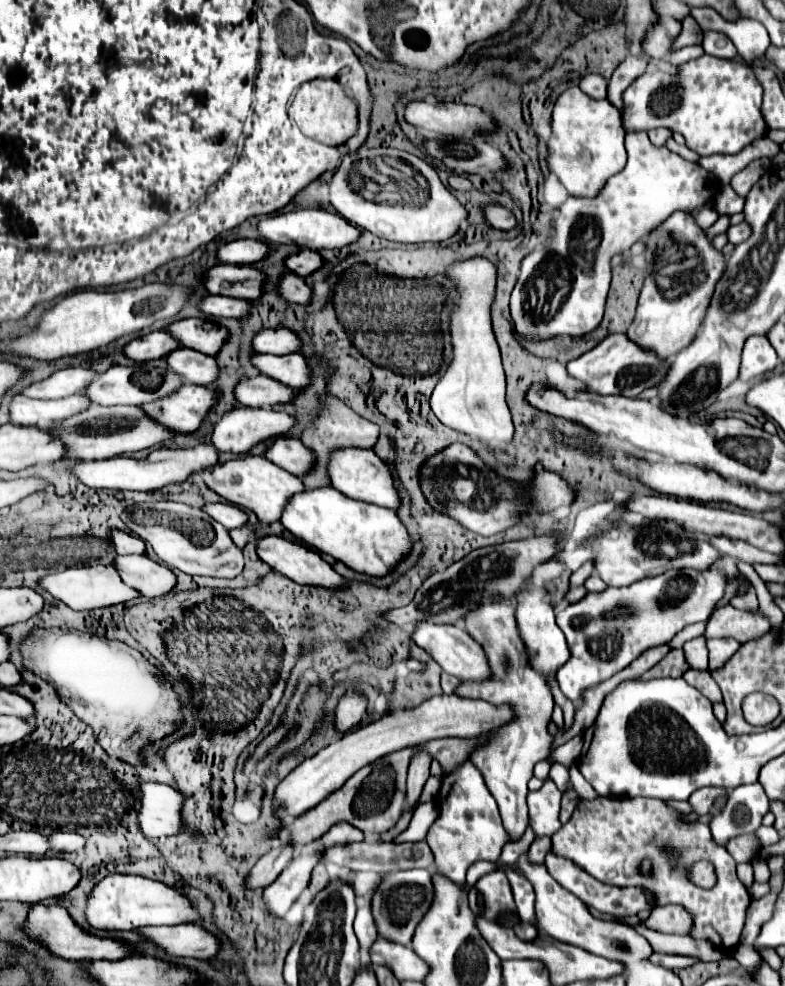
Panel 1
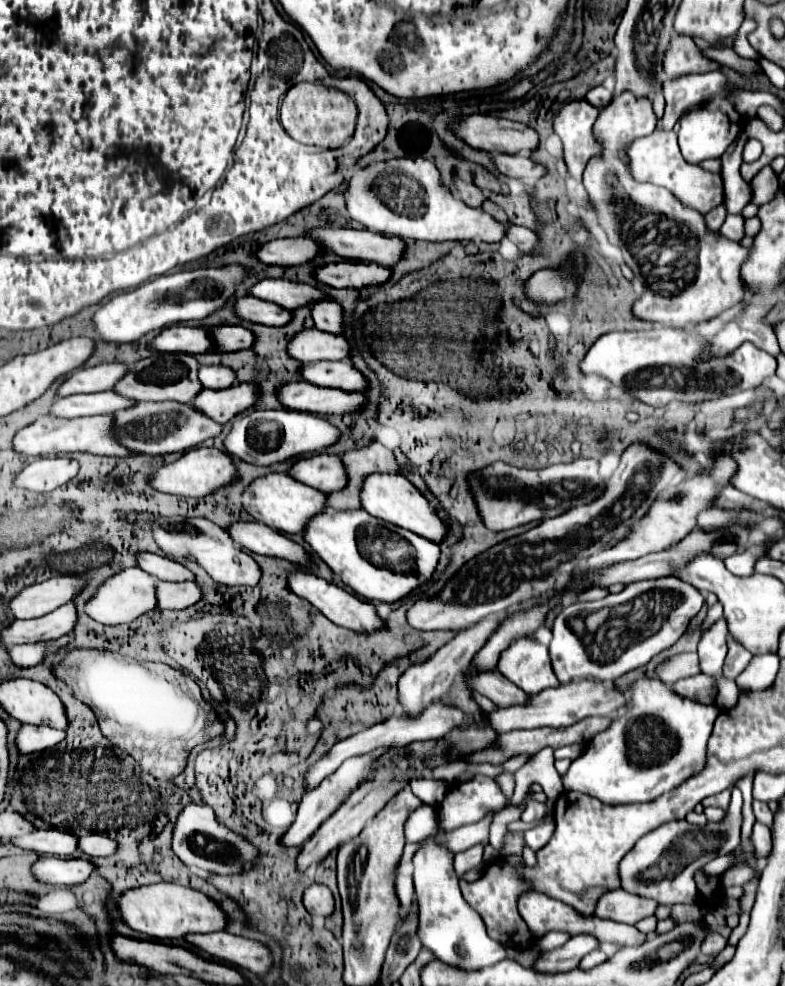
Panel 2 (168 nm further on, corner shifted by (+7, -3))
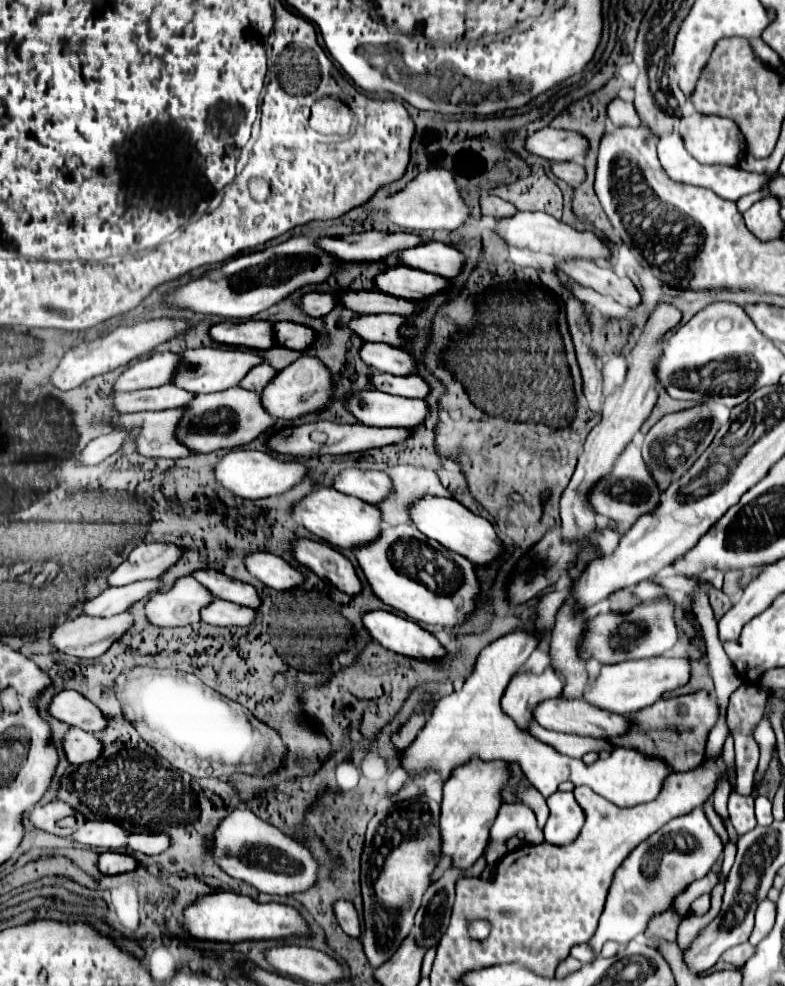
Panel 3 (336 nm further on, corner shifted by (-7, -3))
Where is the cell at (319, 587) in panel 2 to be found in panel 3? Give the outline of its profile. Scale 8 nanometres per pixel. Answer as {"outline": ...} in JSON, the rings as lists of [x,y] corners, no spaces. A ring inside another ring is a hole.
{"outline":[[[386,610],[364,612],[362,624],[378,644],[392,652],[422,660],[424,658],[434,660],[444,654],[444,648],[430,632],[426,632],[416,622],[400,614],[392,614]]]}

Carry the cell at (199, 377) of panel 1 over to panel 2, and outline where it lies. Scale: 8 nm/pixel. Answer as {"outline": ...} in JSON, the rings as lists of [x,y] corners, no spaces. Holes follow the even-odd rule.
{"outline":[[[202,366],[202,370],[198,372],[200,382],[204,382],[204,388],[214,388],[214,390],[222,390],[222,388],[230,388],[236,382],[236,372],[230,366]]]}

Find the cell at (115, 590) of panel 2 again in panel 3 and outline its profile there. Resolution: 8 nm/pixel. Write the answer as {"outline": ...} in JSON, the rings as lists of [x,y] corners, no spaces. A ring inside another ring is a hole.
{"outline":[[[176,578],[172,586],[156,590],[146,604],[144,616],[152,626],[186,626],[200,622],[200,606],[208,604],[210,592],[194,578]]]}

